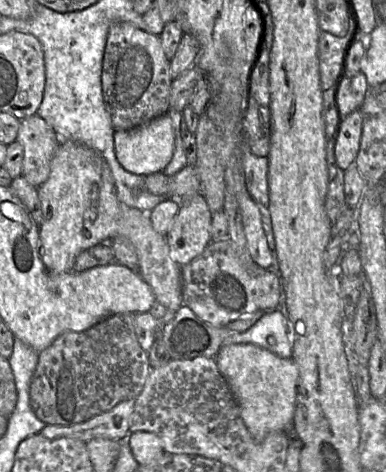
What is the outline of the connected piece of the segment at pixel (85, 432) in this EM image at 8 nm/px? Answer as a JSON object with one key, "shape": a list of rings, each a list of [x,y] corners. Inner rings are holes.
{"shape":[[[135,399],[125,400],[111,410],[71,426],[46,425],[40,434],[48,439],[72,438],[88,442],[95,438],[120,440],[128,434]]]}

